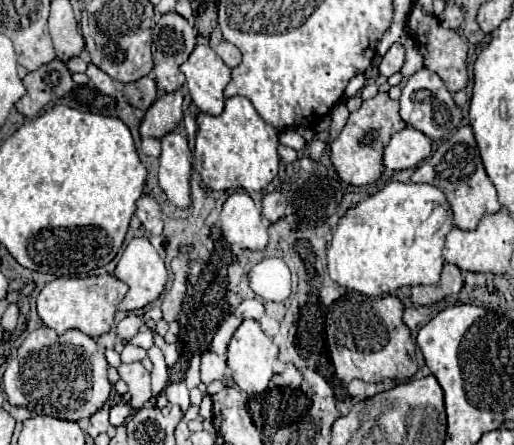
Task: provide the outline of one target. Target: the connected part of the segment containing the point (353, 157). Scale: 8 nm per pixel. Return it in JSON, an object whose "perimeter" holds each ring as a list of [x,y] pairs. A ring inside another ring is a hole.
{"perimeter":[[[378,94],[370,100],[364,100],[364,104],[350,114],[346,126],[330,146],[330,160],[338,170],[340,178],[352,186],[374,184],[382,176],[382,168],[384,168],[382,154],[386,142],[390,142],[392,134],[400,132],[402,128],[406,128],[406,122],[400,118],[398,102],[392,100],[388,94]]]}

